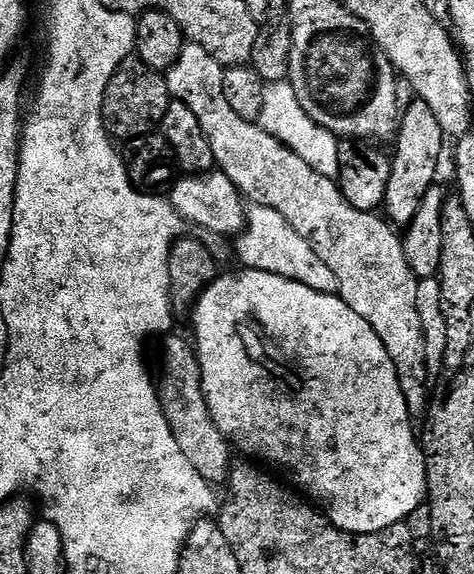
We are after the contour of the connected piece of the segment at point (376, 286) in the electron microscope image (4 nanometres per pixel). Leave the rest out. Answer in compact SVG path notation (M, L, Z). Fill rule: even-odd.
M187 43L184 44L177 63L167 70L165 76L172 98L185 103L185 107L191 108L193 115L197 115L201 131L205 131L205 139L209 139L209 147L213 147L216 166L238 187L240 194L248 202L282 215L289 227L293 227L293 231L297 231L297 235L301 235L311 244L313 251L317 251L321 263L325 263L325 267L329 267L329 271L337 275L338 296L342 297L346 305L353 307L353 311L357 311L357 315L361 315L361 319L365 319L365 323L369 323L369 327L377 331L381 343L385 343L385 351L389 351L389 359L393 359L393 367L401 383L401 395L405 395L405 403L412 418L426 418L429 408L429 370L425 359L421 317L417 315L417 287L420 278L415 276L405 259L403 237L395 234L398 232L378 212L357 211L357 207L344 199L338 184L332 178L313 171L309 163L305 163L288 145L281 144L276 137L266 133L262 125L241 119L241 115L234 113L233 107L229 107L225 100L223 71L224 66L213 59L213 55L205 51L205 47Z

